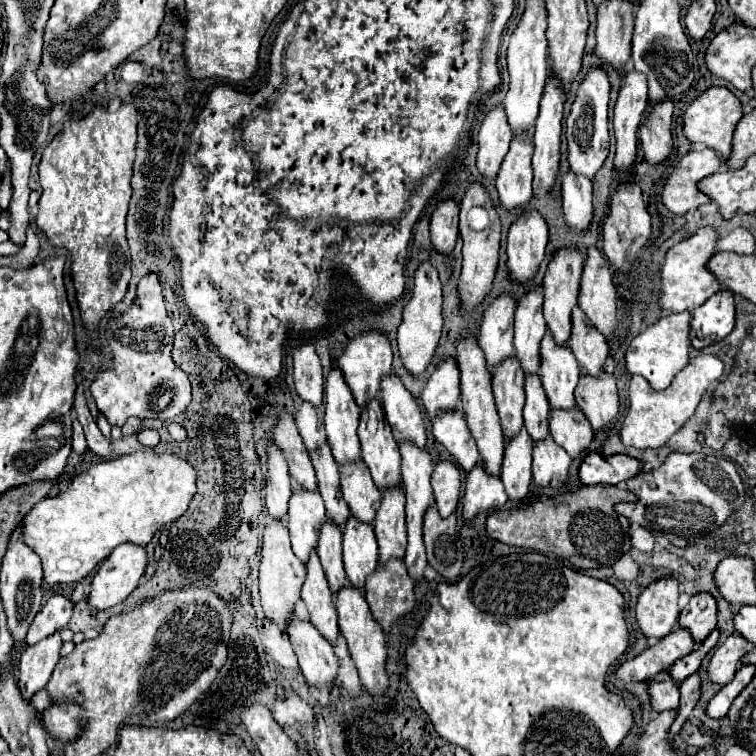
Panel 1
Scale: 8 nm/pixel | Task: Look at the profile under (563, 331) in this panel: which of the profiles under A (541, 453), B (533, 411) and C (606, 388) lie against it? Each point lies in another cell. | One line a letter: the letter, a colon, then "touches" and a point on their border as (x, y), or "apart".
A: apart
B: apart
C: apart

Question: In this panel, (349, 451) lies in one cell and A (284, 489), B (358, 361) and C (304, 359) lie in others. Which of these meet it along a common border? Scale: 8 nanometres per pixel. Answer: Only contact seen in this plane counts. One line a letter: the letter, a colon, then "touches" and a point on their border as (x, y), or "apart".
A: apart
B: touches (349, 388)
C: touches (324, 389)

